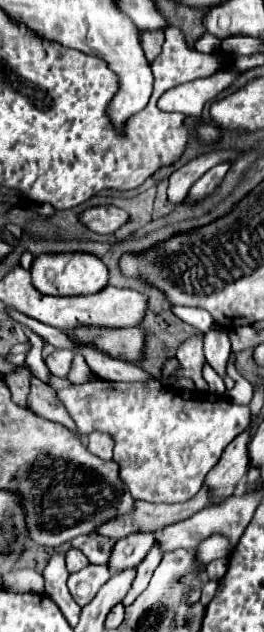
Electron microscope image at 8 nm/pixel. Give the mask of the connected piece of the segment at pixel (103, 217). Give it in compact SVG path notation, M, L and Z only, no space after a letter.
M97 205L79 213L79 221L99 235L113 235L127 219L129 215L115 205Z

